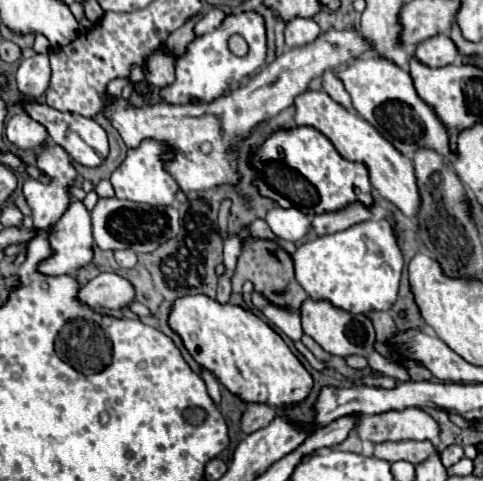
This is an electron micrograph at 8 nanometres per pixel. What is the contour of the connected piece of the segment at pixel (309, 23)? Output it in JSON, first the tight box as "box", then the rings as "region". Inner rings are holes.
{"box":[286,17,320,47],"region":[[[294,17],[286,23],[286,45],[288,47],[302,47],[306,43],[312,43],[320,35],[320,27],[314,19]]]}

